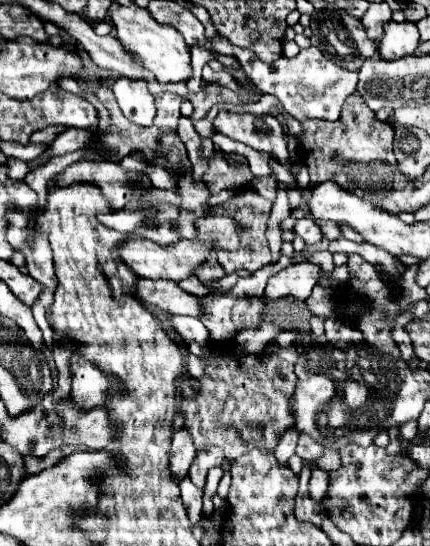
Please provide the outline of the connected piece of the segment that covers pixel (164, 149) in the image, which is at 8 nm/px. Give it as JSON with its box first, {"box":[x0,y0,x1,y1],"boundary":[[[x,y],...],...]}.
{"box":[84,86,180,168],"boundary":[[[102,86],[98,88],[96,92],[96,98],[110,110],[110,128],[108,128],[108,134],[106,134],[106,146],[116,150],[116,156],[98,156],[98,154],[90,154],[90,152],[84,152],[84,158],[92,158],[92,160],[120,160],[124,158],[126,154],[130,154],[132,150],[140,150],[142,156],[150,162],[150,164],[156,164],[156,166],[162,166],[162,168],[170,168],[170,154],[178,154],[178,136],[176,136],[176,130],[174,130],[174,124],[172,124],[172,116],[180,116],[180,96],[176,94],[170,94],[170,92],[164,92],[160,96],[156,96],[156,108],[158,108],[158,114],[154,118],[154,124],[152,126],[136,126],[136,124],[130,124],[130,120],[124,118],[124,114],[120,112],[118,104],[116,104],[116,98],[112,94],[110,88]]]}

